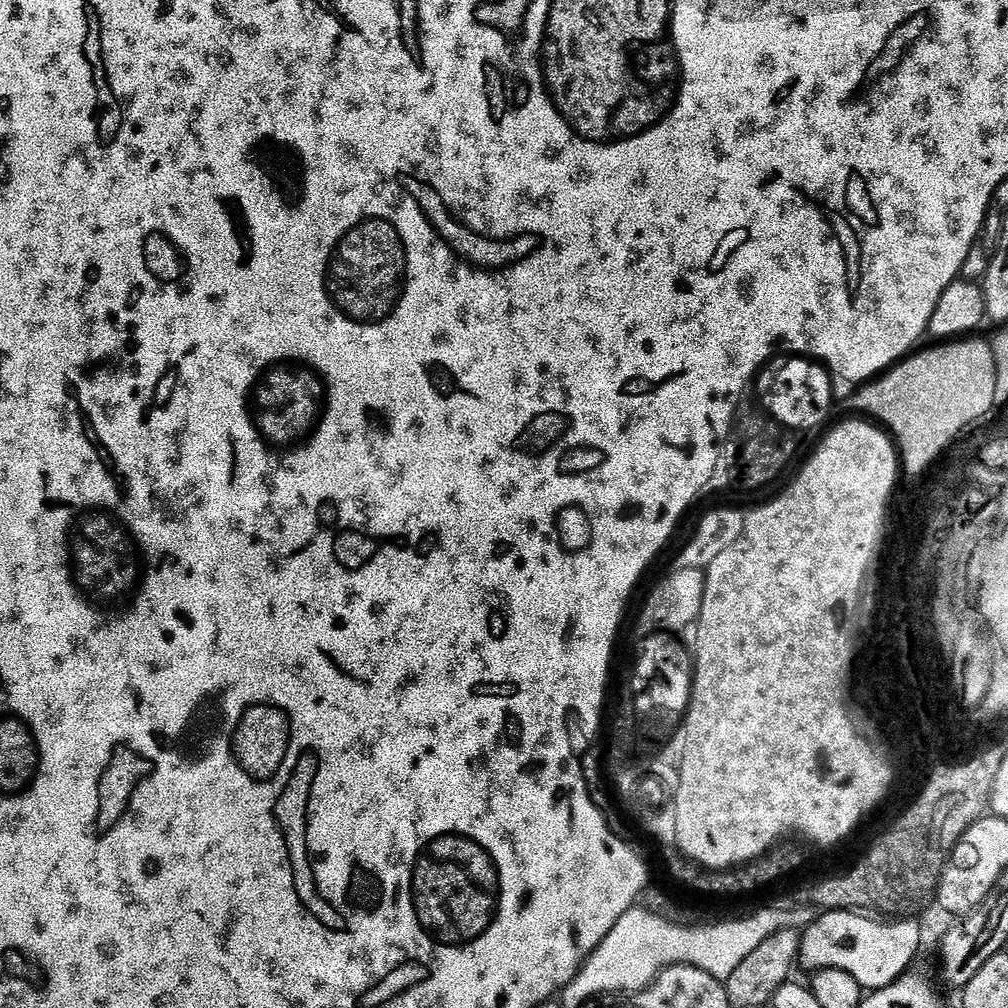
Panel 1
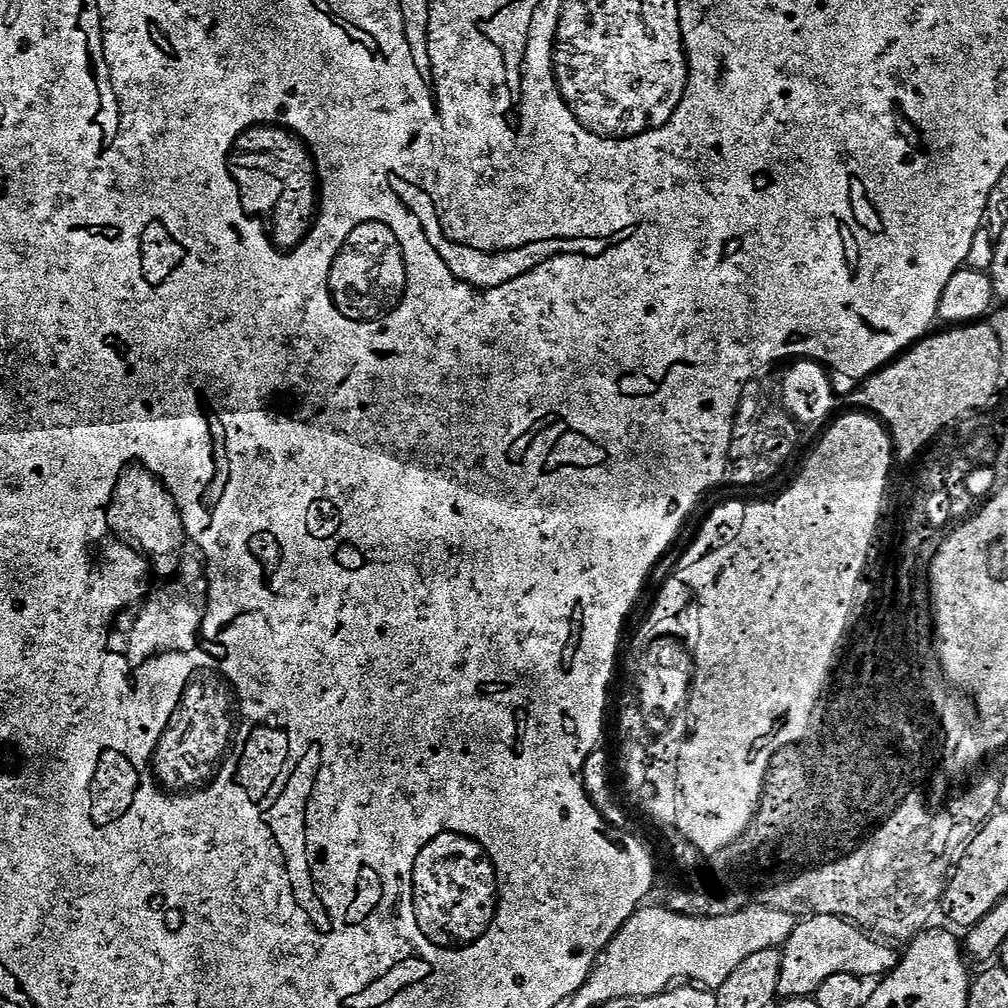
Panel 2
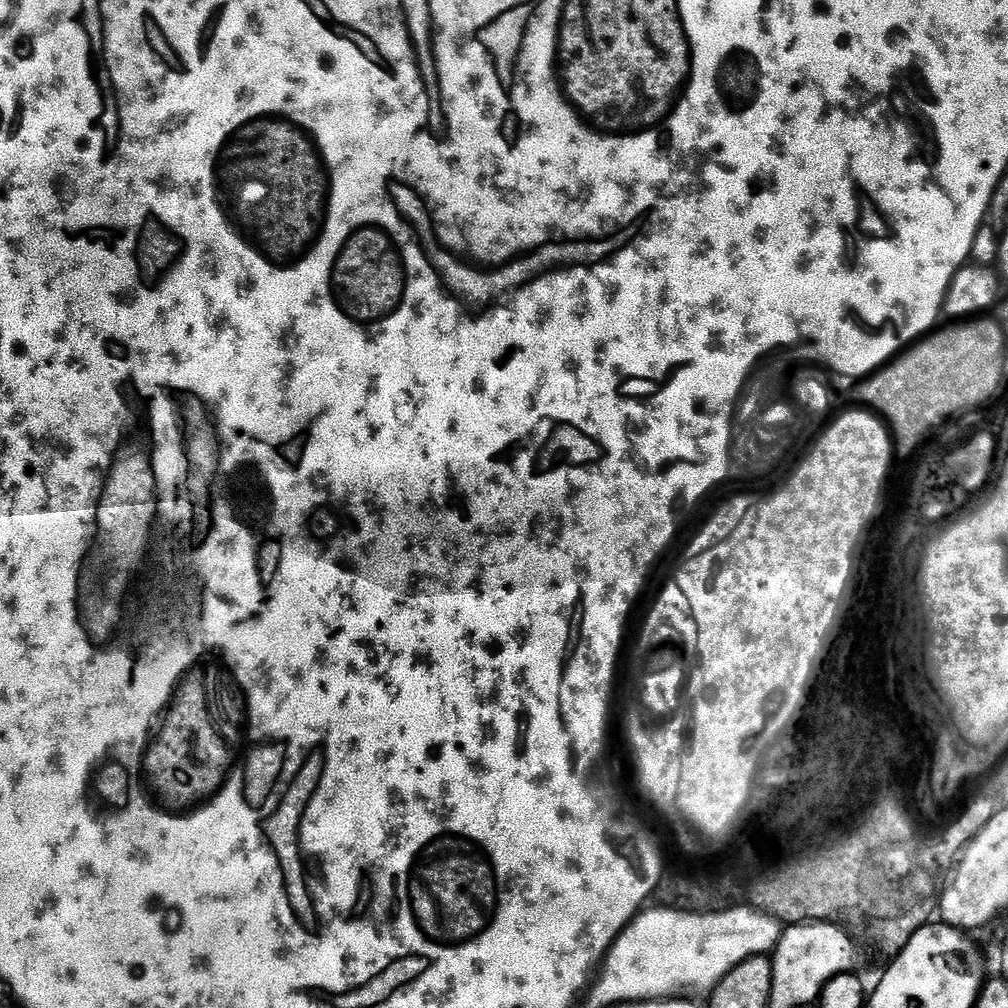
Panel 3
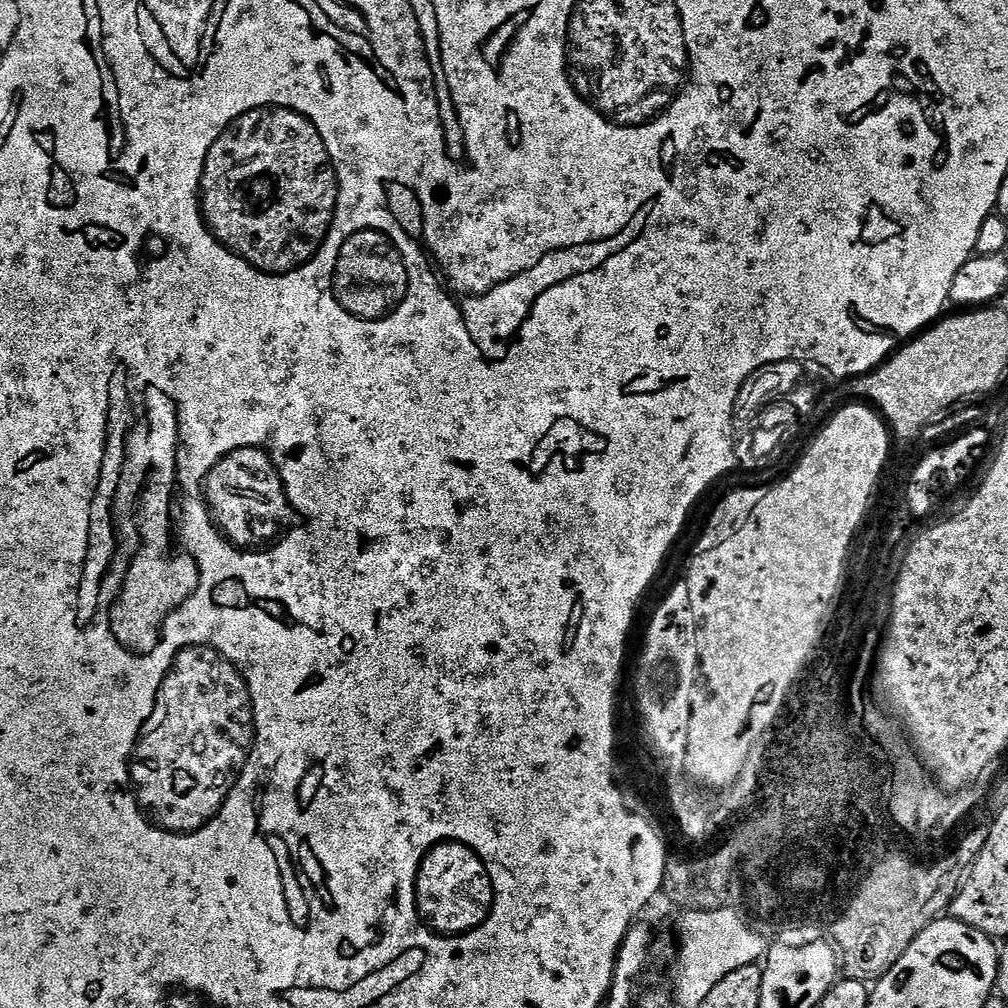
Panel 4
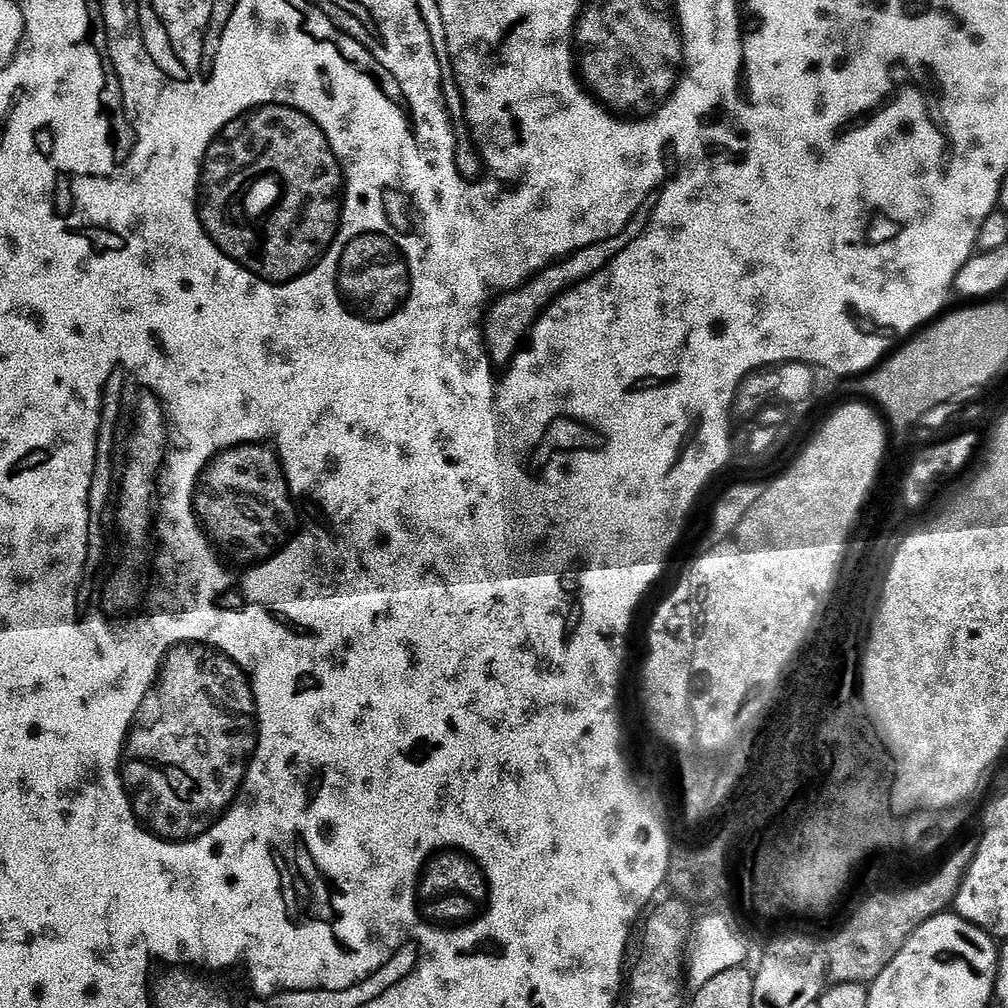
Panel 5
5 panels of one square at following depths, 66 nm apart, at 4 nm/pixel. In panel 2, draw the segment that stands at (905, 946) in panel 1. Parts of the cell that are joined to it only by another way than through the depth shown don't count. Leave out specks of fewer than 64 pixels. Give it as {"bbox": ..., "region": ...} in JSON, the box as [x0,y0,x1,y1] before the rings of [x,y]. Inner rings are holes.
{"bbox":[778,916,898,998],"region":[[[814,916],[801,919],[782,946],[782,968],[778,978],[778,993],[787,998],[812,998],[834,974],[854,974],[861,978],[883,977],[898,963],[895,947],[873,938],[867,932],[840,920],[836,916]]]}

